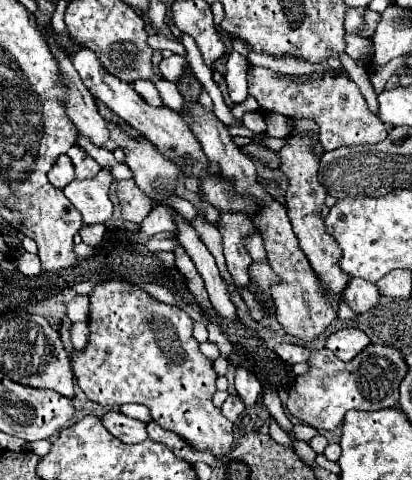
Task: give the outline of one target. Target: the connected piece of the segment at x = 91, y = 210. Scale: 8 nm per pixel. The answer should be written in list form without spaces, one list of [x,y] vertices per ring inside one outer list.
[[[100,170],[92,180],[72,180],[64,188],[64,196],[82,214],[84,224],[104,224],[112,216],[112,202],[108,198],[108,188],[114,182],[110,170]]]

